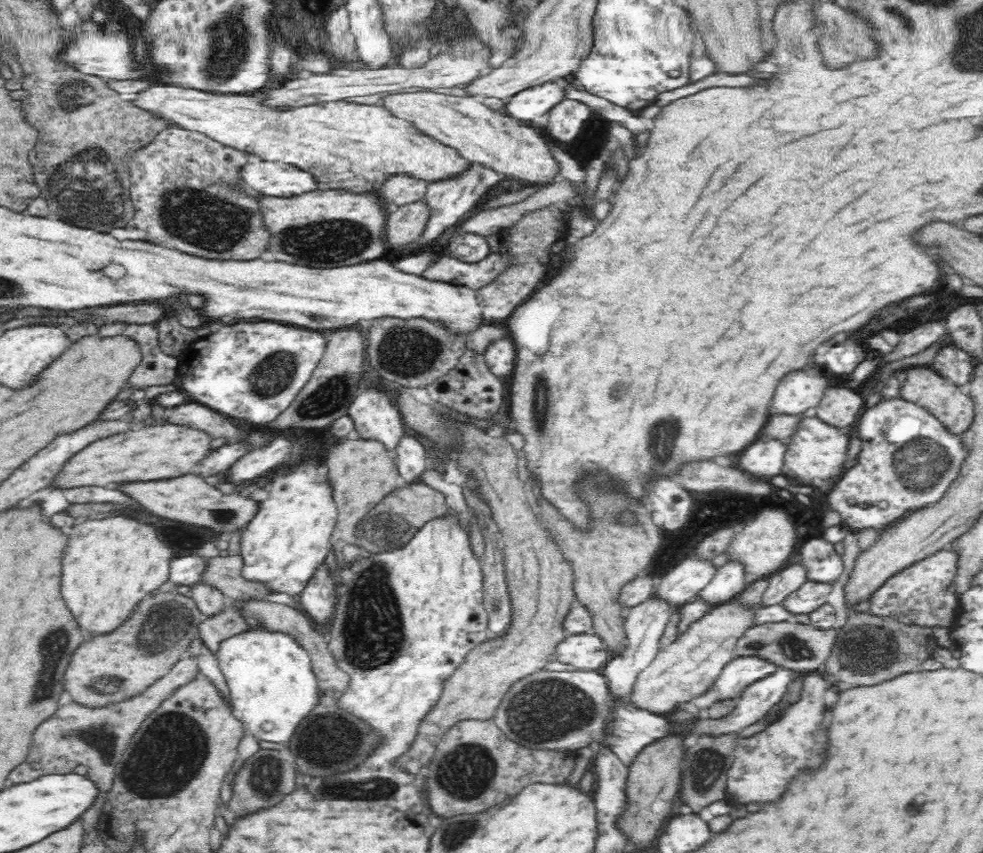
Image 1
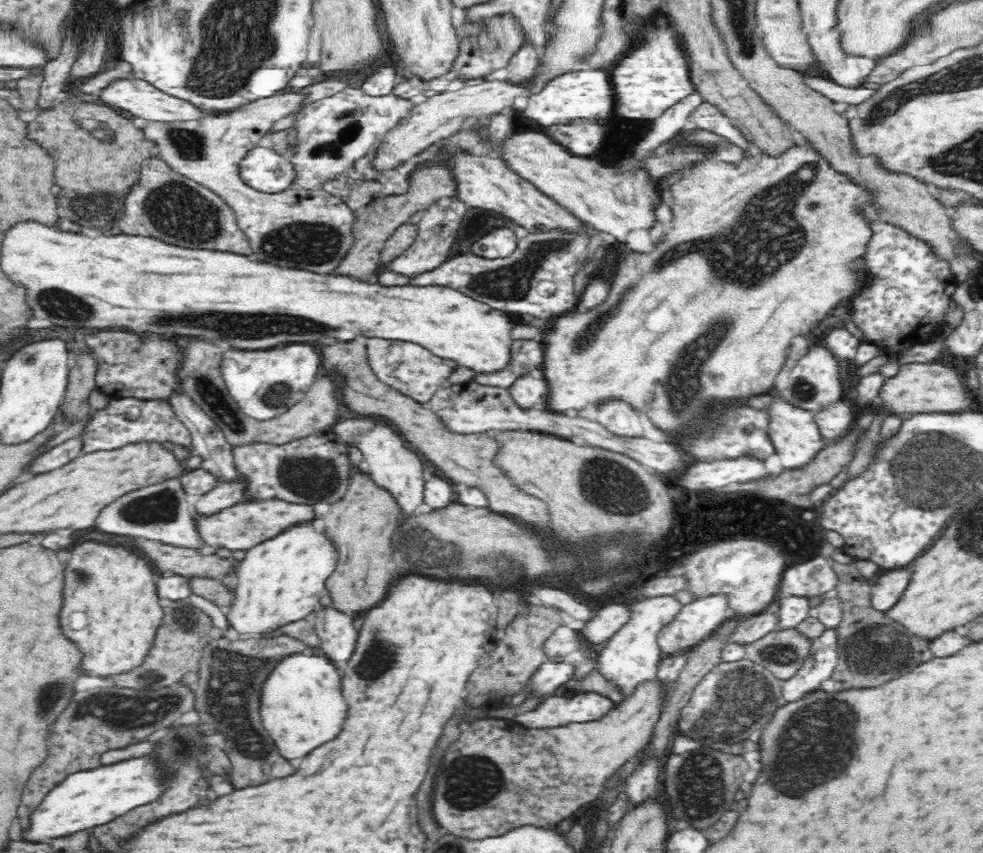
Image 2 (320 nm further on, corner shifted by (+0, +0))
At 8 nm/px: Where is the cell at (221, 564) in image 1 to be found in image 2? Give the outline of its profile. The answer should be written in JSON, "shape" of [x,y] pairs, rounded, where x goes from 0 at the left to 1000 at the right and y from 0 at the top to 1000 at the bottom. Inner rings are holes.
{"shape":[[[136,631],[134,635],[144,645],[163,671],[185,674],[186,676],[203,676],[226,679],[228,673],[236,668],[236,659],[230,654],[201,644],[180,641],[155,632]]]}

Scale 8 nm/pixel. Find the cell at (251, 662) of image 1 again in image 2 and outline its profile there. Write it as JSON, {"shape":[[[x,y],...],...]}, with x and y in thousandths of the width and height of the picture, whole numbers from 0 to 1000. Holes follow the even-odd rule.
{"shape":[[[320,768],[293,769],[272,792],[267,804],[264,839],[269,853],[289,889],[309,889],[315,880],[347,859],[346,851],[349,849],[344,846],[348,846],[353,837],[353,823],[347,807],[347,795],[342,783],[332,771]]]}

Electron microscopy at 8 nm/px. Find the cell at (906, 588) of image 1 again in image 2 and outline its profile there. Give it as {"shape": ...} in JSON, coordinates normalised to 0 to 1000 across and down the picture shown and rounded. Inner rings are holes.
{"shape":[[[928,666],[907,667],[897,671],[886,683],[886,710],[898,720],[905,715],[922,692],[928,673]]]}

